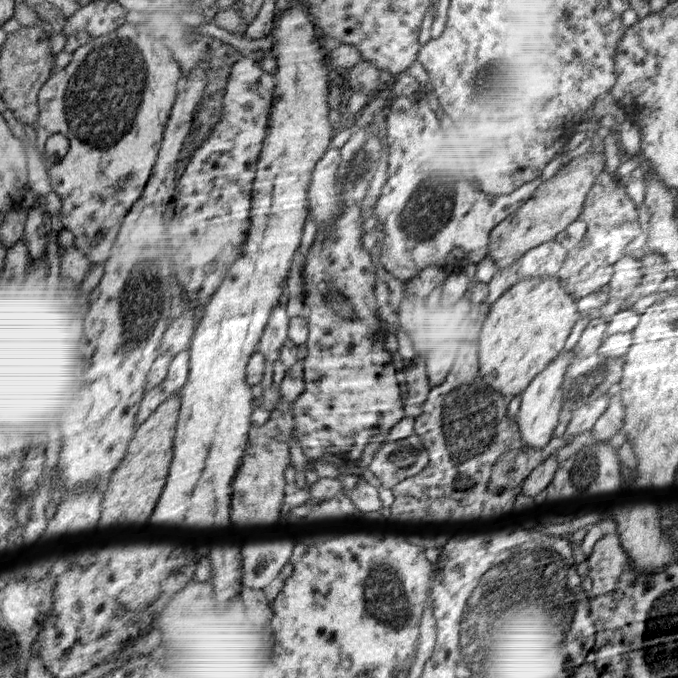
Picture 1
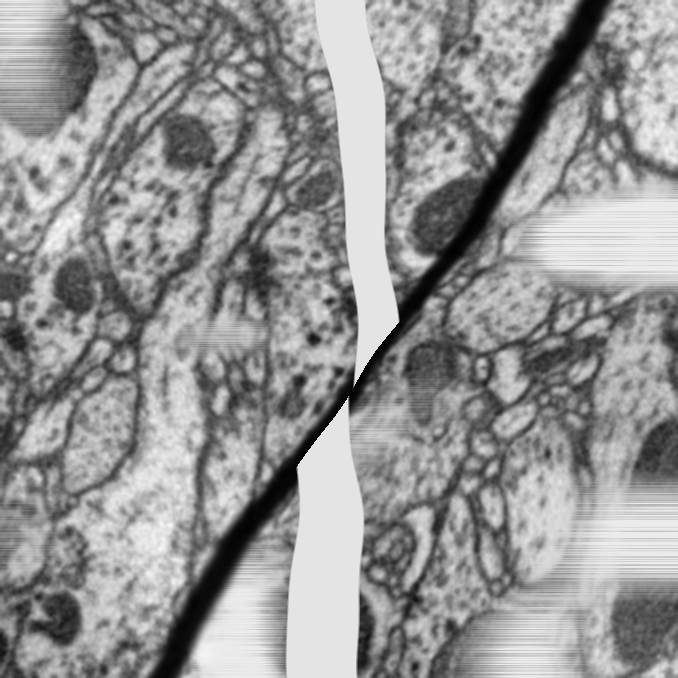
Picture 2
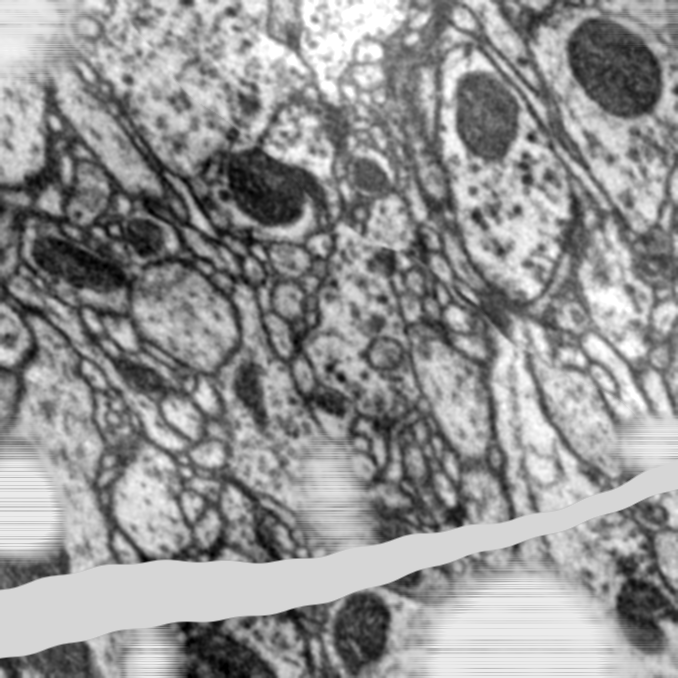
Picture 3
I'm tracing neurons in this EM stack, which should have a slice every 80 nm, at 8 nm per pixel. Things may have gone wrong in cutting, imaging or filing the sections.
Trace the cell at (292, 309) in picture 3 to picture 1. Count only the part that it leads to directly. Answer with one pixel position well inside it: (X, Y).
(413, 316)

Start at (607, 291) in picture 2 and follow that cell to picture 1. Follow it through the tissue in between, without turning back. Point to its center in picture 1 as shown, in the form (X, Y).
(653, 263)

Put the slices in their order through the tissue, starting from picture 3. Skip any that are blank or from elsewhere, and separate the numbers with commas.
3, 2, 1

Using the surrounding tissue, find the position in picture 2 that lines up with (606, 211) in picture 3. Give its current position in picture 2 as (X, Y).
(57, 235)

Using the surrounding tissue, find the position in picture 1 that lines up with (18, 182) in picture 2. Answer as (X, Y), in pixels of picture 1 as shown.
(91, 192)

